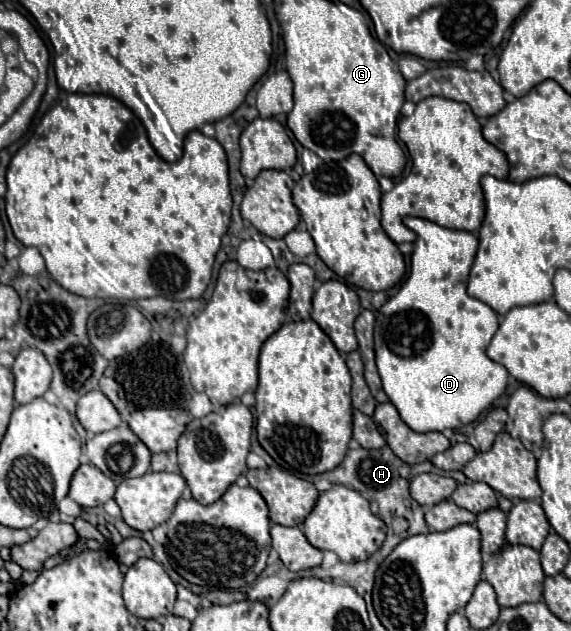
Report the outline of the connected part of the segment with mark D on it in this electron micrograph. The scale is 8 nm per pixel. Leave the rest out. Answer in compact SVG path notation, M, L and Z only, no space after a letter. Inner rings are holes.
M405 217L403 223L417 233L411 255L411 271L403 287L381 309L375 327L377 369L383 381L383 391L395 405L403 421L417 433L459 429L475 421L507 387L507 369L491 361L485 349L499 327L497 313L479 299L467 295L467 277L477 253L477 237L469 231L455 231L435 225L419 217Z

